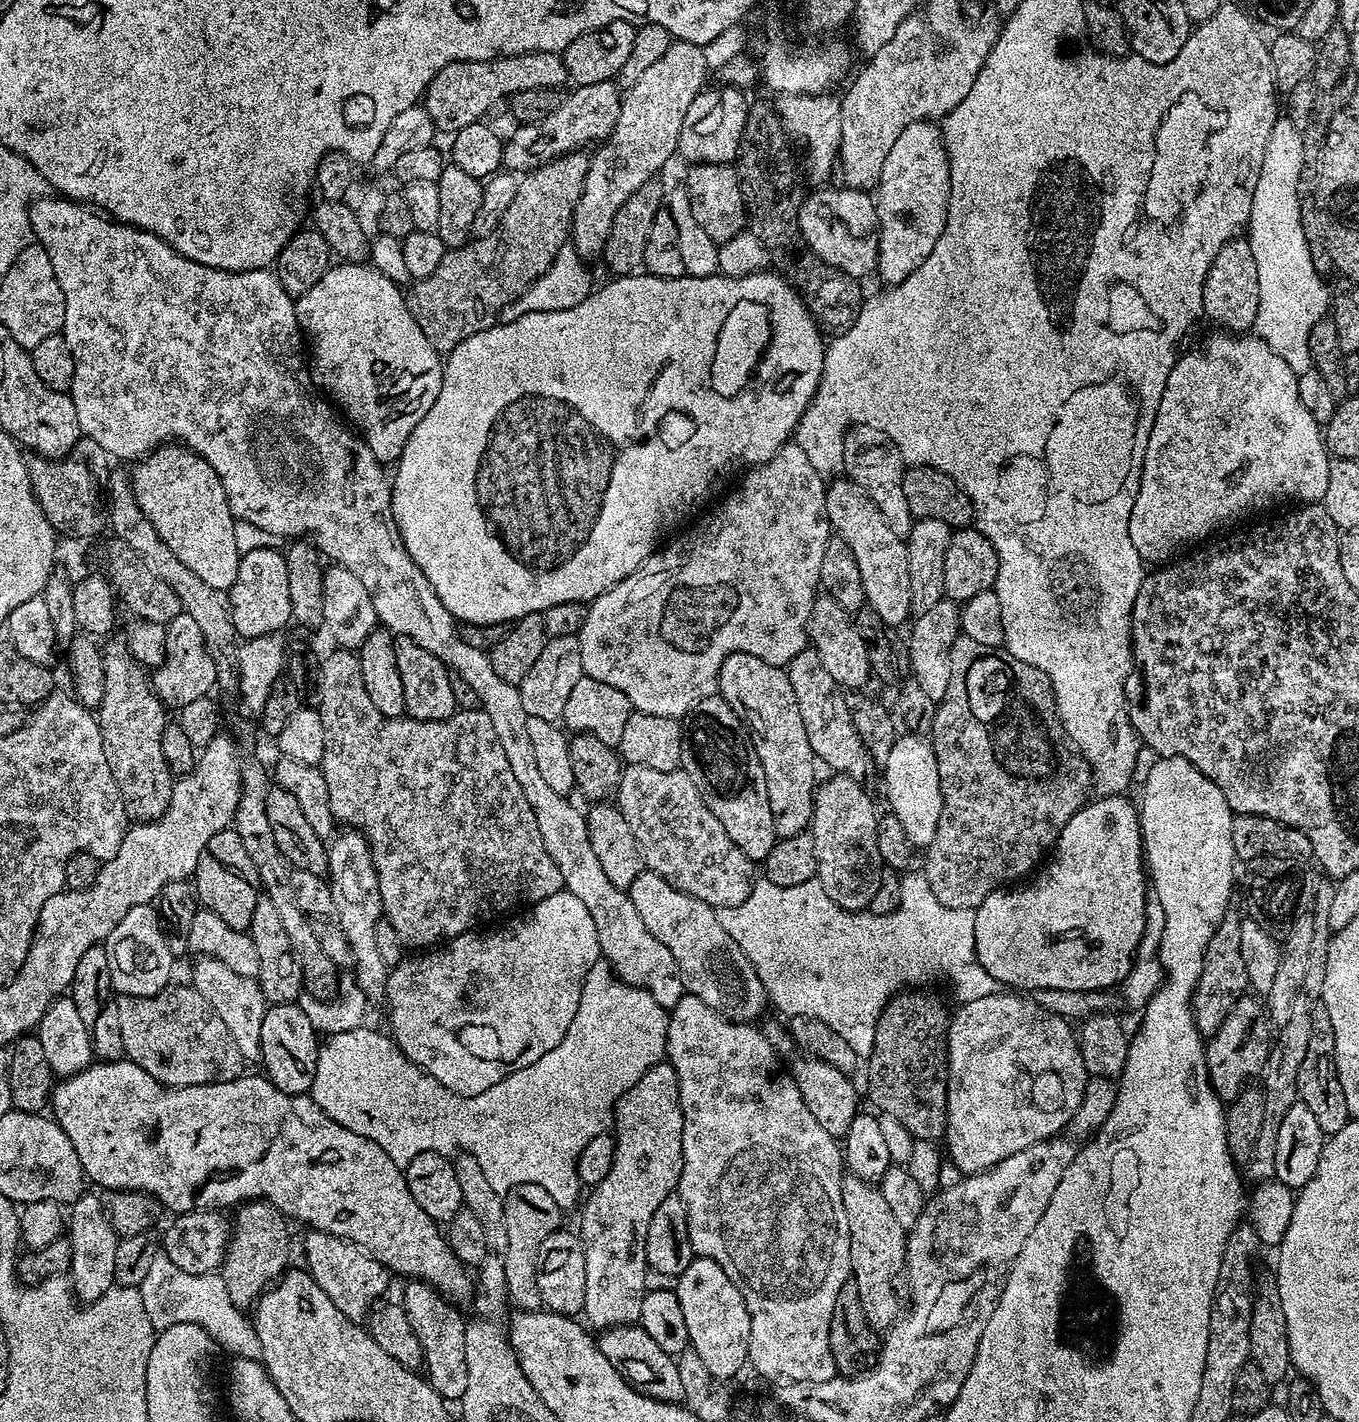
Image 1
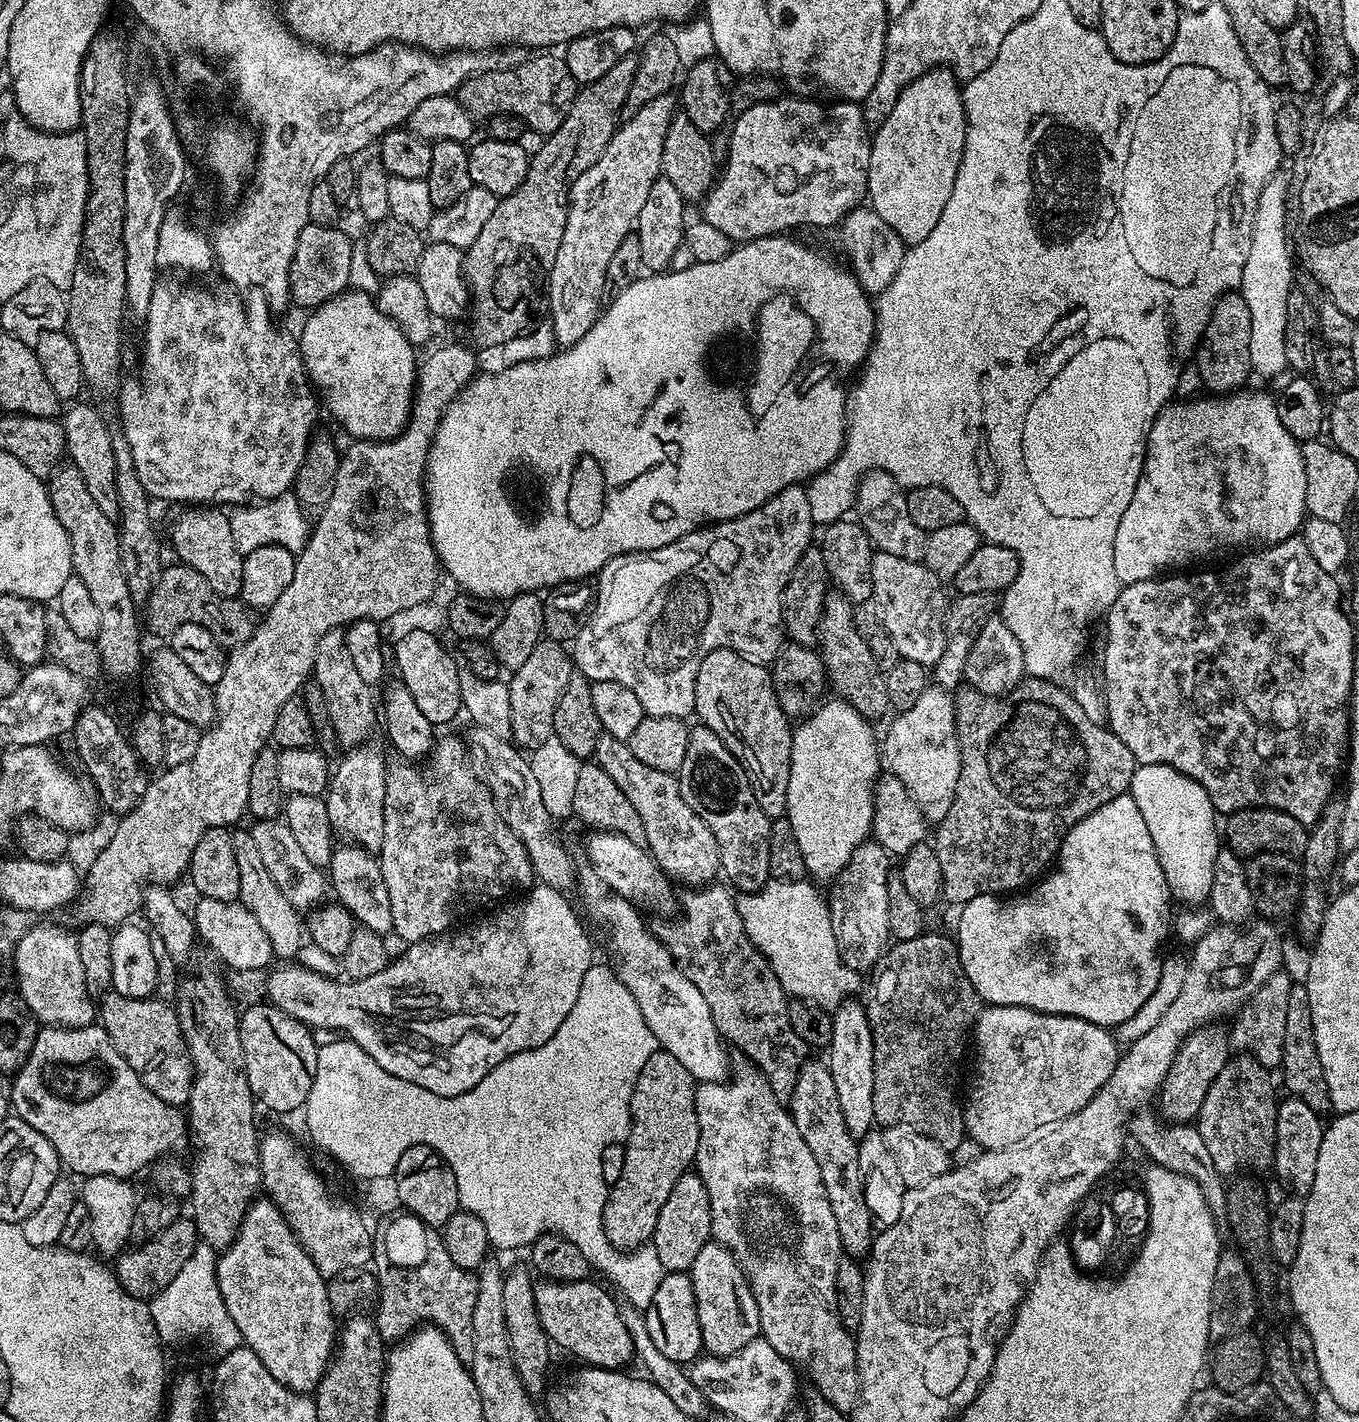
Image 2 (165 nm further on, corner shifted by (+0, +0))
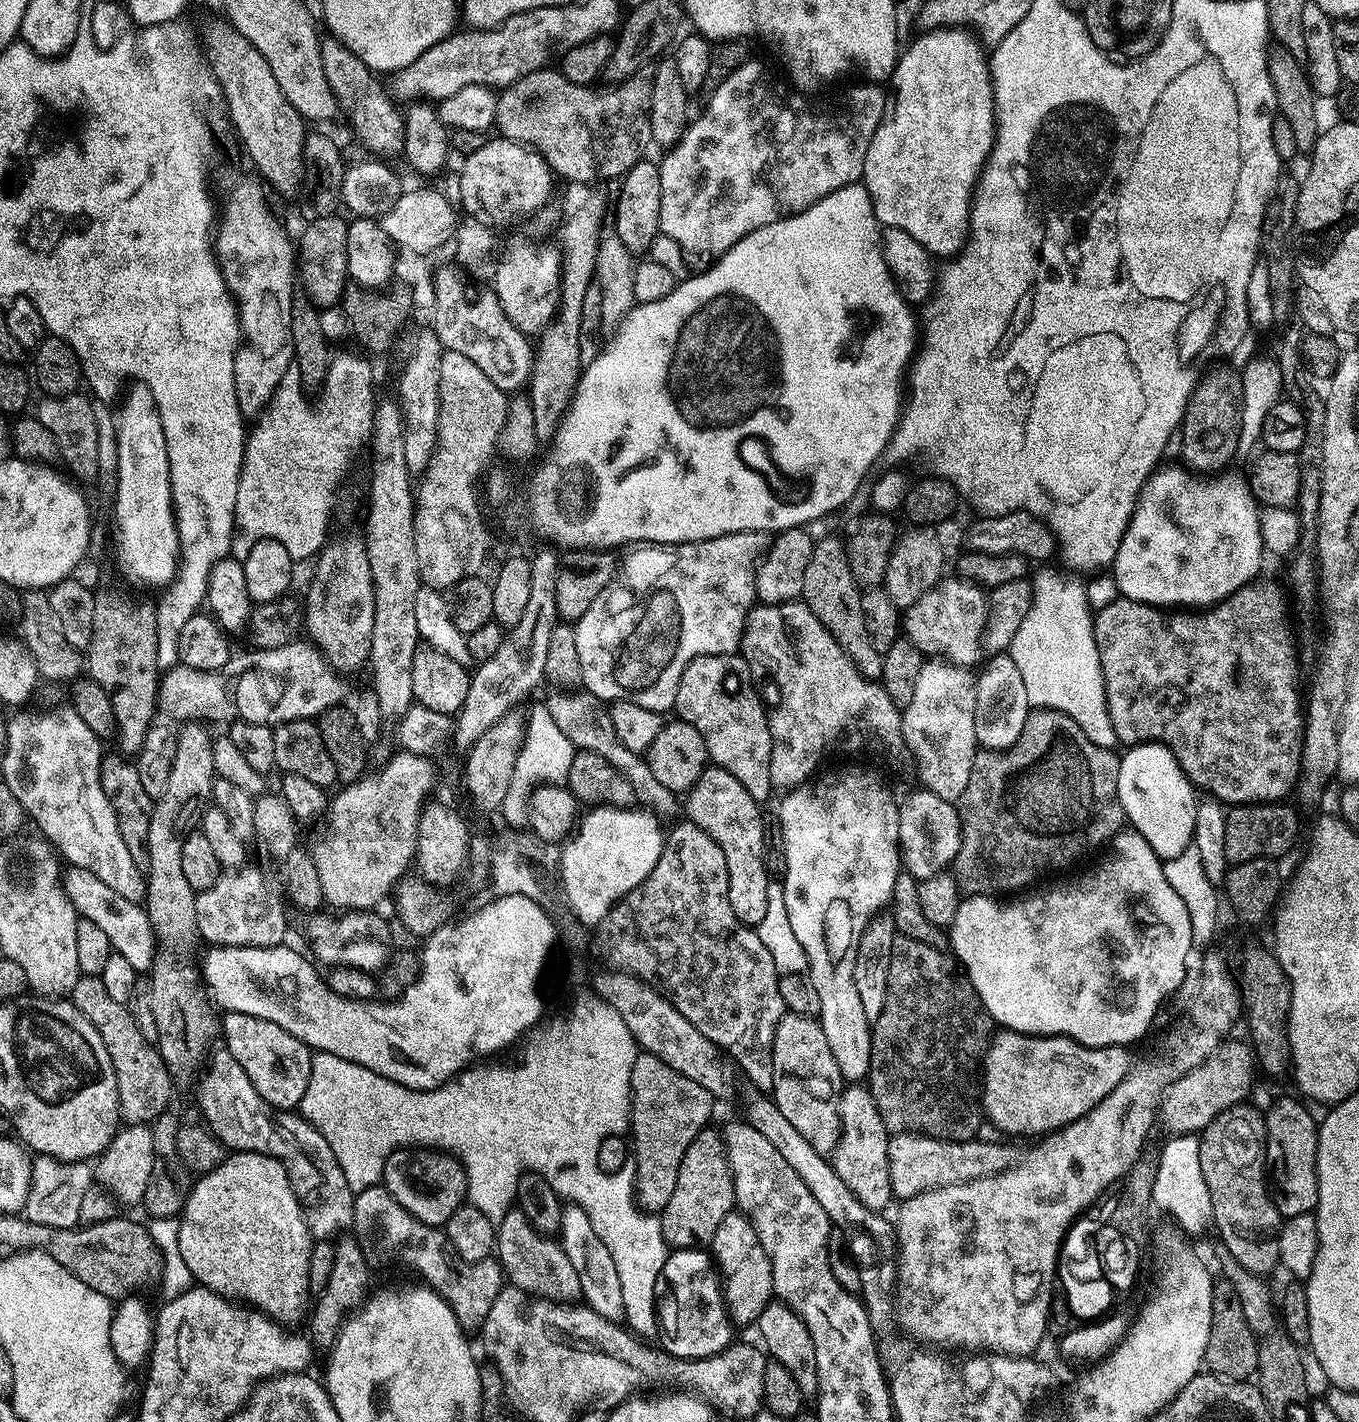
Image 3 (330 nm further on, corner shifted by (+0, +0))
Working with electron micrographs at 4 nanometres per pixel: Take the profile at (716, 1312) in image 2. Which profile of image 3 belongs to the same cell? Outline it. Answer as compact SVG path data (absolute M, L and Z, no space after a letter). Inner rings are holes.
M733 1210L726 1214L726 1218L722 1218L710 1245L710 1255L722 1277L724 1306L728 1309L728 1319L736 1326L755 1325L762 1310L766 1310L766 1306L774 1300L772 1263L766 1250L762 1250L762 1242L758 1242L758 1234L747 1216Z

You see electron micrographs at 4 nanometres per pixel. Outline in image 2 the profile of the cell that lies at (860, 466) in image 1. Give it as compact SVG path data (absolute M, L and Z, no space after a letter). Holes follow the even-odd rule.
M873 470L861 478L856 491L854 512L858 517L858 523L864 527L866 534L879 551L895 554L898 558L923 561L928 533L918 527L914 518L910 518L905 489L901 488L900 483L893 479L889 472Z

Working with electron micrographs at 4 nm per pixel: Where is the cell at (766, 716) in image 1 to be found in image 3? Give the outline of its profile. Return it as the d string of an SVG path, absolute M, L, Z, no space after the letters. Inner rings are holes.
M721 654L719 656L699 656L682 670L682 678L678 682L678 694L676 695L675 715L685 720L706 742L708 759L715 767L725 768L754 798L757 802L764 802L768 795L774 792L772 779L770 778L770 750L772 749L772 735L768 725L768 712L752 685L753 669L748 667L743 655ZM720 692L728 692L728 698L720 702Z

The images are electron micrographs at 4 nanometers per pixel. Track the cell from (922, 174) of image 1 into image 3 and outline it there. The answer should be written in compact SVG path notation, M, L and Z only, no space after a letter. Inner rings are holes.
M934 28L920 35L924 36L899 53L890 81L890 115L881 118L878 130L874 130L874 138L866 150L862 183L870 194L876 219L884 228L906 230L938 258L955 255L966 243L972 194L996 141L996 107L990 60L971 31Z

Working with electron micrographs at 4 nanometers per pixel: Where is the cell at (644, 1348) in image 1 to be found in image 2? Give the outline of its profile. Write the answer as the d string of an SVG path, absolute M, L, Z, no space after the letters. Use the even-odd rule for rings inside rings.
M592 1278L583 1280L544 1280L535 1285L534 1302L538 1310L538 1318L542 1322L542 1330L546 1330L549 1341L557 1349L565 1348L572 1356L577 1356L580 1362L593 1368L619 1369L633 1362L636 1355L634 1342L632 1341L632 1328L630 1324L620 1317L620 1308L612 1301L612 1296L604 1288L599 1288Z

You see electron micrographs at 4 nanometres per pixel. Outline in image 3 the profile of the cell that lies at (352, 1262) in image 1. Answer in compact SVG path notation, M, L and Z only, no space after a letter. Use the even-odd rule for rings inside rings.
M227 1050L213 1055L212 1069L200 1088L200 1106L204 1110L203 1123L212 1135L220 1139L232 1152L257 1152L278 1158L290 1178L290 1186L300 1203L308 1232L317 1241L339 1237L353 1227L354 1193L346 1182L340 1165L341 1157L332 1149L333 1141L323 1136L313 1124L292 1110L270 1106L254 1090L246 1070L234 1062Z

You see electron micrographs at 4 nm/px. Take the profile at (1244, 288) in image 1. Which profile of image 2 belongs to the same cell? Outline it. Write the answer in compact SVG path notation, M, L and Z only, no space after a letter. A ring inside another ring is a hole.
M1239 291L1224 293L1212 307L1212 313L1204 327L1204 335L1194 352L1196 368L1204 379L1209 393L1227 394L1245 387L1252 372L1250 362L1250 306L1246 306Z

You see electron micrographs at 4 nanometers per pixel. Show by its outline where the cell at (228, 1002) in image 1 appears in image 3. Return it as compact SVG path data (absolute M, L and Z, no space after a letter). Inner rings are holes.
M71 706L41 716L12 716L8 741L2 754L2 783L10 786L27 819L40 827L39 835L71 867L90 870L122 898L137 902L146 896L146 876L134 862L118 830L115 812L102 790L100 762L102 741L78 718Z

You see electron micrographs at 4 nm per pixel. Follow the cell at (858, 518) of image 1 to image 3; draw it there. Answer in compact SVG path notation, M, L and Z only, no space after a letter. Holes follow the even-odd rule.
M959 578L941 579L926 594L909 605L902 616L903 635L919 652L928 658L939 658L959 668L971 669L982 660L980 639L988 617L988 598L985 589Z

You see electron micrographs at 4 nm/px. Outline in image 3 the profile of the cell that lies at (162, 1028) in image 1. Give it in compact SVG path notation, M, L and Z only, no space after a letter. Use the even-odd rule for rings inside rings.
M81 975L80 981L71 990L70 999L72 1005L94 1026L94 1030L102 1034L102 1042L106 1042L106 1052L110 1054L110 1062L114 1062L118 1078L121 1117L128 1124L148 1124L158 1119L172 1100L174 1081L160 1057L159 1047L140 1033L131 1007L114 1002L114 998L106 994L99 976Z

